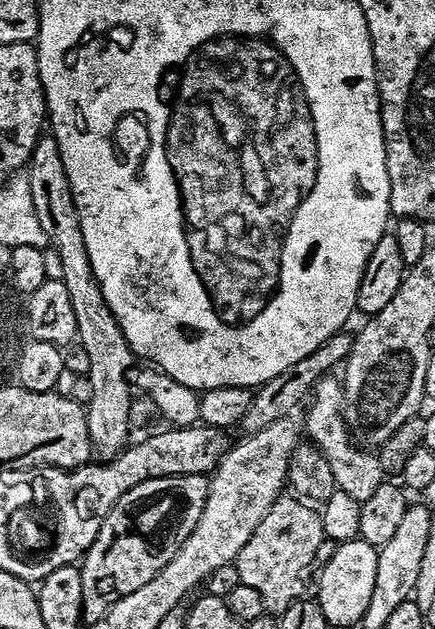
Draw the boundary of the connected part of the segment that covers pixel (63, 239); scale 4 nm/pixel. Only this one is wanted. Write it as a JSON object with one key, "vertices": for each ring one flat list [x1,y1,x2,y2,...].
{"vertices":[[42,135,35,143,33,154,29,156,27,176,31,187,31,203,35,203,35,215,39,215,39,224,47,235,49,245,59,251,59,260,63,262,63,281,67,287,67,295,71,295,71,307,75,310,77,324,77,341,87,349,91,359,90,371,87,374,91,381,92,396,85,410,85,418,89,427,89,439,93,442,93,452,98,458,112,459,130,444,131,426,129,424,129,402,131,377,129,368,135,362,135,354,129,348,127,339,103,297,101,285,95,279,95,271,91,267,91,259,87,255,87,243,83,243,83,227,79,223,79,211,75,207,75,199,71,195,71,183,67,179,67,171,63,171,63,155,59,155,59,143,52,135]]}

